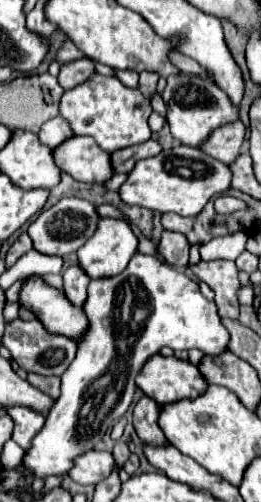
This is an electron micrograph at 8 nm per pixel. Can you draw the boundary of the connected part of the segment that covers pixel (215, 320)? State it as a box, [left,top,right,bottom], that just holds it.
[23,252,229,480]

